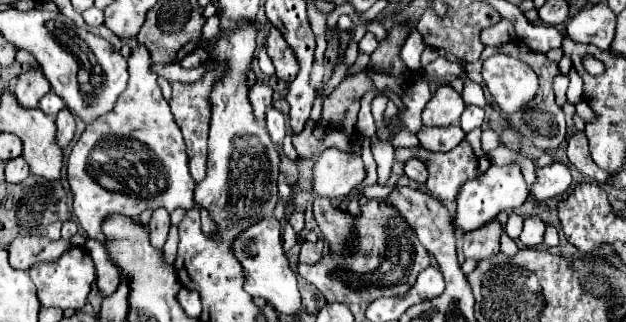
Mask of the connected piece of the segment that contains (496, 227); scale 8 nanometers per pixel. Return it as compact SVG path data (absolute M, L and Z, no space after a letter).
M488 222L486 226L462 234L464 240L464 256L472 260L484 260L500 250L500 236L504 232L504 226L496 222Z

